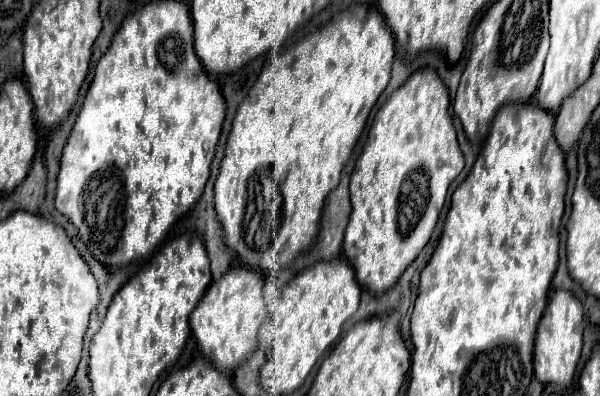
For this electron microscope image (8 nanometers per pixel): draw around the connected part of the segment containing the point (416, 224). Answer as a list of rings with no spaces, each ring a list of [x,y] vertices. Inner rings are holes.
[[[430,67],[414,71],[406,79],[406,83],[398,87],[374,115],[366,145],[354,165],[354,173],[350,177],[352,213],[346,227],[342,251],[344,257],[354,265],[356,281],[376,295],[388,291],[404,273],[404,269],[424,249],[444,207],[446,191],[464,167],[454,123],[448,115],[448,105],[448,89],[436,75],[436,71]]]

